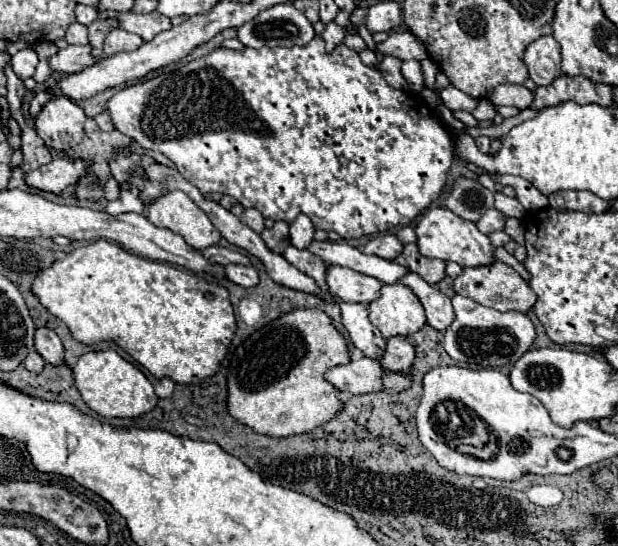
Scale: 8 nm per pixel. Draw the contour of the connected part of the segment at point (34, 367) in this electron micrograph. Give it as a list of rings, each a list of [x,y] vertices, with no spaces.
[[[38,352],[28,354],[28,358],[24,360],[24,366],[26,366],[30,372],[34,372],[34,374],[42,372],[42,370],[44,370],[44,364],[46,364],[46,362],[40,358],[40,354],[38,354]]]

